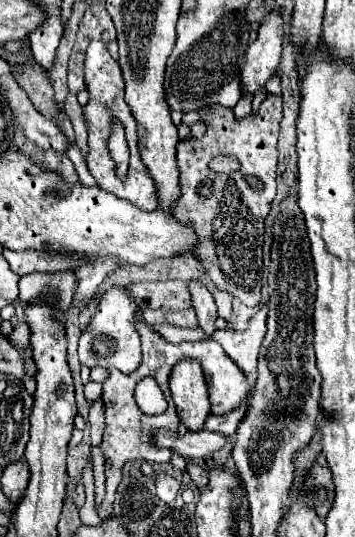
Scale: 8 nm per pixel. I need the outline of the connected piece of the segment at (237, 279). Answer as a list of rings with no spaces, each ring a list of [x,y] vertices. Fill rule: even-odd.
[[[267,94],[261,108],[249,116],[237,120],[233,108],[211,104],[201,108],[201,122],[205,122],[207,132],[201,138],[187,138],[177,144],[177,168],[179,168],[179,186],[181,196],[173,208],[175,218],[181,222],[193,224],[199,234],[199,244],[193,248],[193,256],[203,264],[205,274],[215,282],[219,290],[225,290],[233,296],[239,296],[243,304],[257,306],[261,302],[261,246],[263,246],[263,222],[271,210],[275,198],[275,168],[277,168],[277,136],[279,122],[283,118],[281,96]],[[219,152],[239,156],[241,170],[233,174],[215,174],[207,168],[211,158]]]

